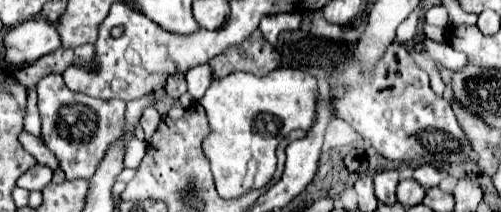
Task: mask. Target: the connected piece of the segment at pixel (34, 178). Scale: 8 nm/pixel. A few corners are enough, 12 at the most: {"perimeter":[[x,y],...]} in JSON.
{"perimeter":[[36,164],[16,184],[42,190],[52,180],[48,166]]}

